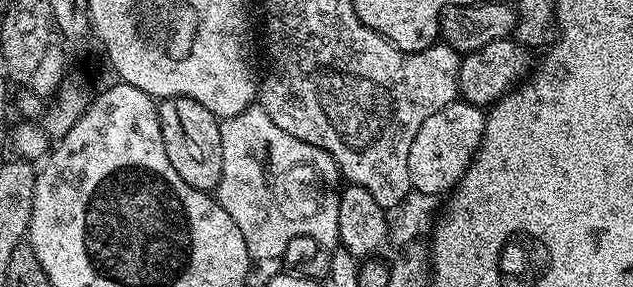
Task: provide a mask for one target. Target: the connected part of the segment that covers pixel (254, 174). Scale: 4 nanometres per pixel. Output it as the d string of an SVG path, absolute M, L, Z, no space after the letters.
M253 103L249 109L238 115L223 118L220 123L220 134L222 135L222 179L216 184L214 196L226 211L226 215L230 215L230 219L234 219L234 223L238 223L238 231L242 231L242 239L246 239L246 251L253 262L272 261L275 257L276 260L283 258L286 243L290 243L290 239L298 239L298 235L312 237L317 243L325 247L332 247L332 244L335 246L339 242L338 199L342 188L342 178L340 168L336 166L329 153L314 147L310 143L302 143L302 139L294 139L294 135L282 131L282 127L278 127L278 123L274 123L274 119L270 119L270 115L266 115L266 111L259 103Z

